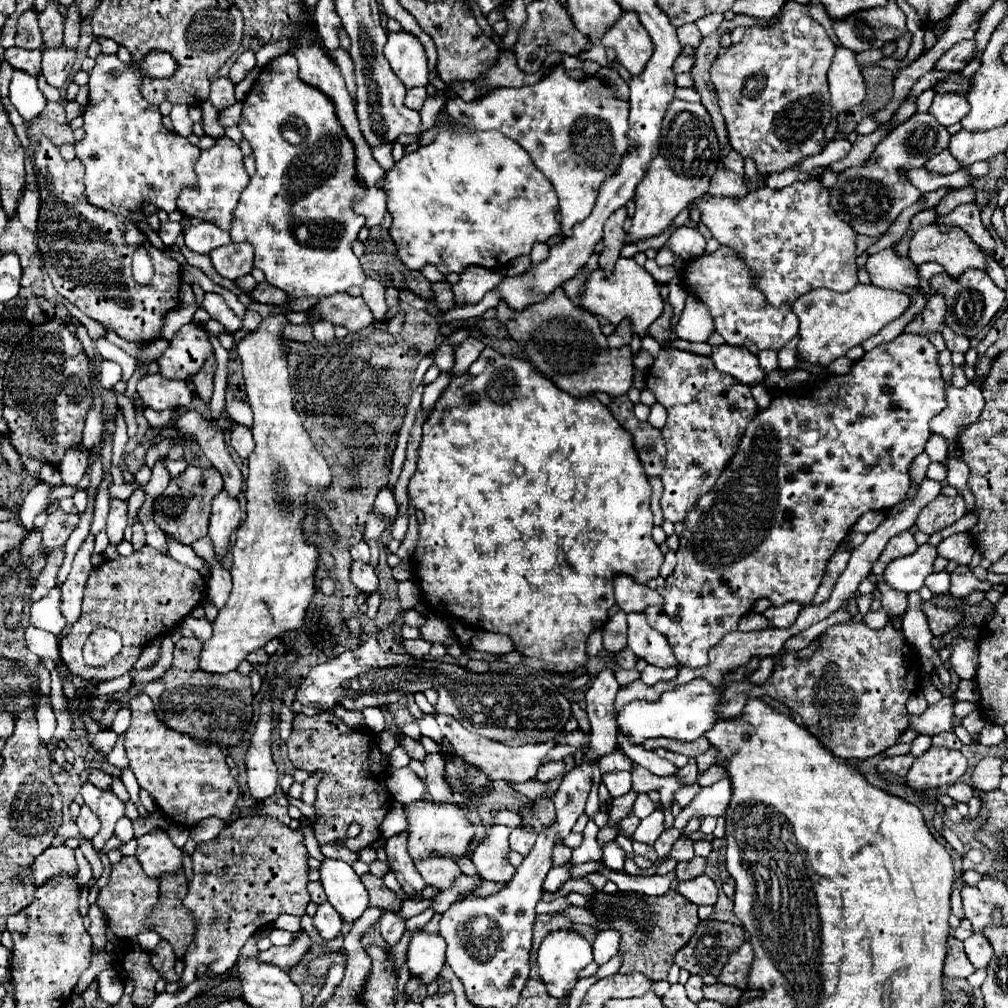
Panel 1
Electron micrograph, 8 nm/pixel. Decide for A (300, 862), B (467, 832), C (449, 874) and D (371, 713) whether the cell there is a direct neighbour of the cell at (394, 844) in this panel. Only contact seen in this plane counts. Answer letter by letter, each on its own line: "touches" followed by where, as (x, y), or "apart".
A: apart
B: touches (407, 846)
C: touches (419, 872)
D: apart

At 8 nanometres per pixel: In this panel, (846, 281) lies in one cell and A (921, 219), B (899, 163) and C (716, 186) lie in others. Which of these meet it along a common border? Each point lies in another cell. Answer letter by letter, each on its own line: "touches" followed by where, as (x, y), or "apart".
A: apart
B: touches (837, 216)
C: touches (730, 197)

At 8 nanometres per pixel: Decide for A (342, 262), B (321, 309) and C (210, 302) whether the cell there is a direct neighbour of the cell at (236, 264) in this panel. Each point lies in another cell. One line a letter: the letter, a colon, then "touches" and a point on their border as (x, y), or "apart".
A: touches (249, 245)
B: apart
C: apart

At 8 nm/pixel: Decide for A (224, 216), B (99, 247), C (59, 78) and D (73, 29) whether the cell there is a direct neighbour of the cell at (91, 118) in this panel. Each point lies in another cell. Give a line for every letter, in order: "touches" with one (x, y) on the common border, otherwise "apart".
A: touches (190, 185)
B: touches (91, 202)
C: apart
D: apart

